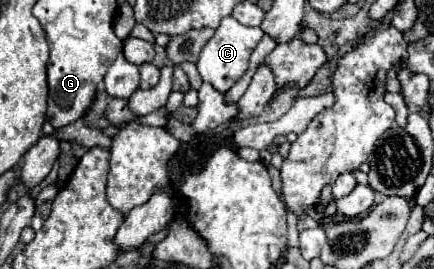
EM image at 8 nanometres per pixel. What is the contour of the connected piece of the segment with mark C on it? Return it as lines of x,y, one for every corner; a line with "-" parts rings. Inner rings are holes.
227,16
221,20
221,26
215,30
215,36
205,44
205,48
199,54
197,70
205,82
209,82
215,90
227,92
249,68
249,56
253,48
261,42
263,30
261,28
249,28
239,24
233,16

